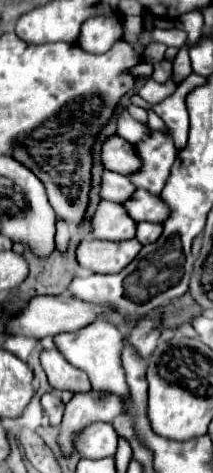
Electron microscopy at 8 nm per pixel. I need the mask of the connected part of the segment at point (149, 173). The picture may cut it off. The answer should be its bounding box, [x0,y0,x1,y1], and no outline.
[130,128,176,196]

